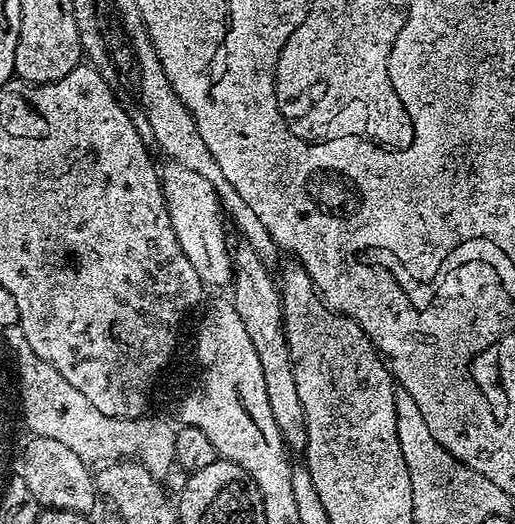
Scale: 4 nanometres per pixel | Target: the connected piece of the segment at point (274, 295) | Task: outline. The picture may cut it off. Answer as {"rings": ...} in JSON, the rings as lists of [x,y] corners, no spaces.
{"rings":[[[240,242],[233,251],[233,302],[240,315],[245,330],[249,332],[249,342],[253,344],[253,350],[261,361],[261,373],[265,377],[265,393],[269,393],[269,409],[273,409],[273,421],[277,421],[277,429],[281,433],[284,443],[292,452],[306,452],[307,426],[305,425],[305,409],[301,409],[301,396],[297,393],[297,377],[291,360],[291,350],[287,340],[287,328],[283,326],[283,296],[280,286],[271,277],[272,268],[261,265],[261,257],[247,242]]]}

